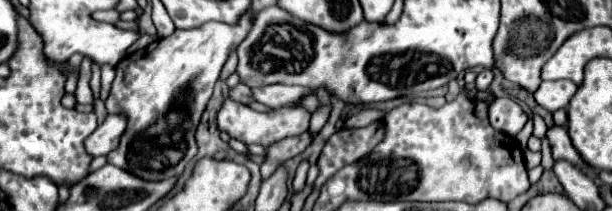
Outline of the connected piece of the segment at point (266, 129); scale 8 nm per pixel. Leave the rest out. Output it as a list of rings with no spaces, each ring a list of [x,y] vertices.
[[[227,98],[223,102],[219,114],[217,114],[217,126],[219,126],[219,130],[227,132],[235,140],[241,140],[245,144],[261,144],[267,148],[267,146],[283,140],[283,138],[299,136],[299,134],[307,132],[309,130],[309,118],[311,118],[311,114],[307,110],[303,110],[299,102],[285,104],[283,108],[271,110],[271,112],[255,112],[255,110],[249,112],[249,106],[243,106],[243,104]]]

